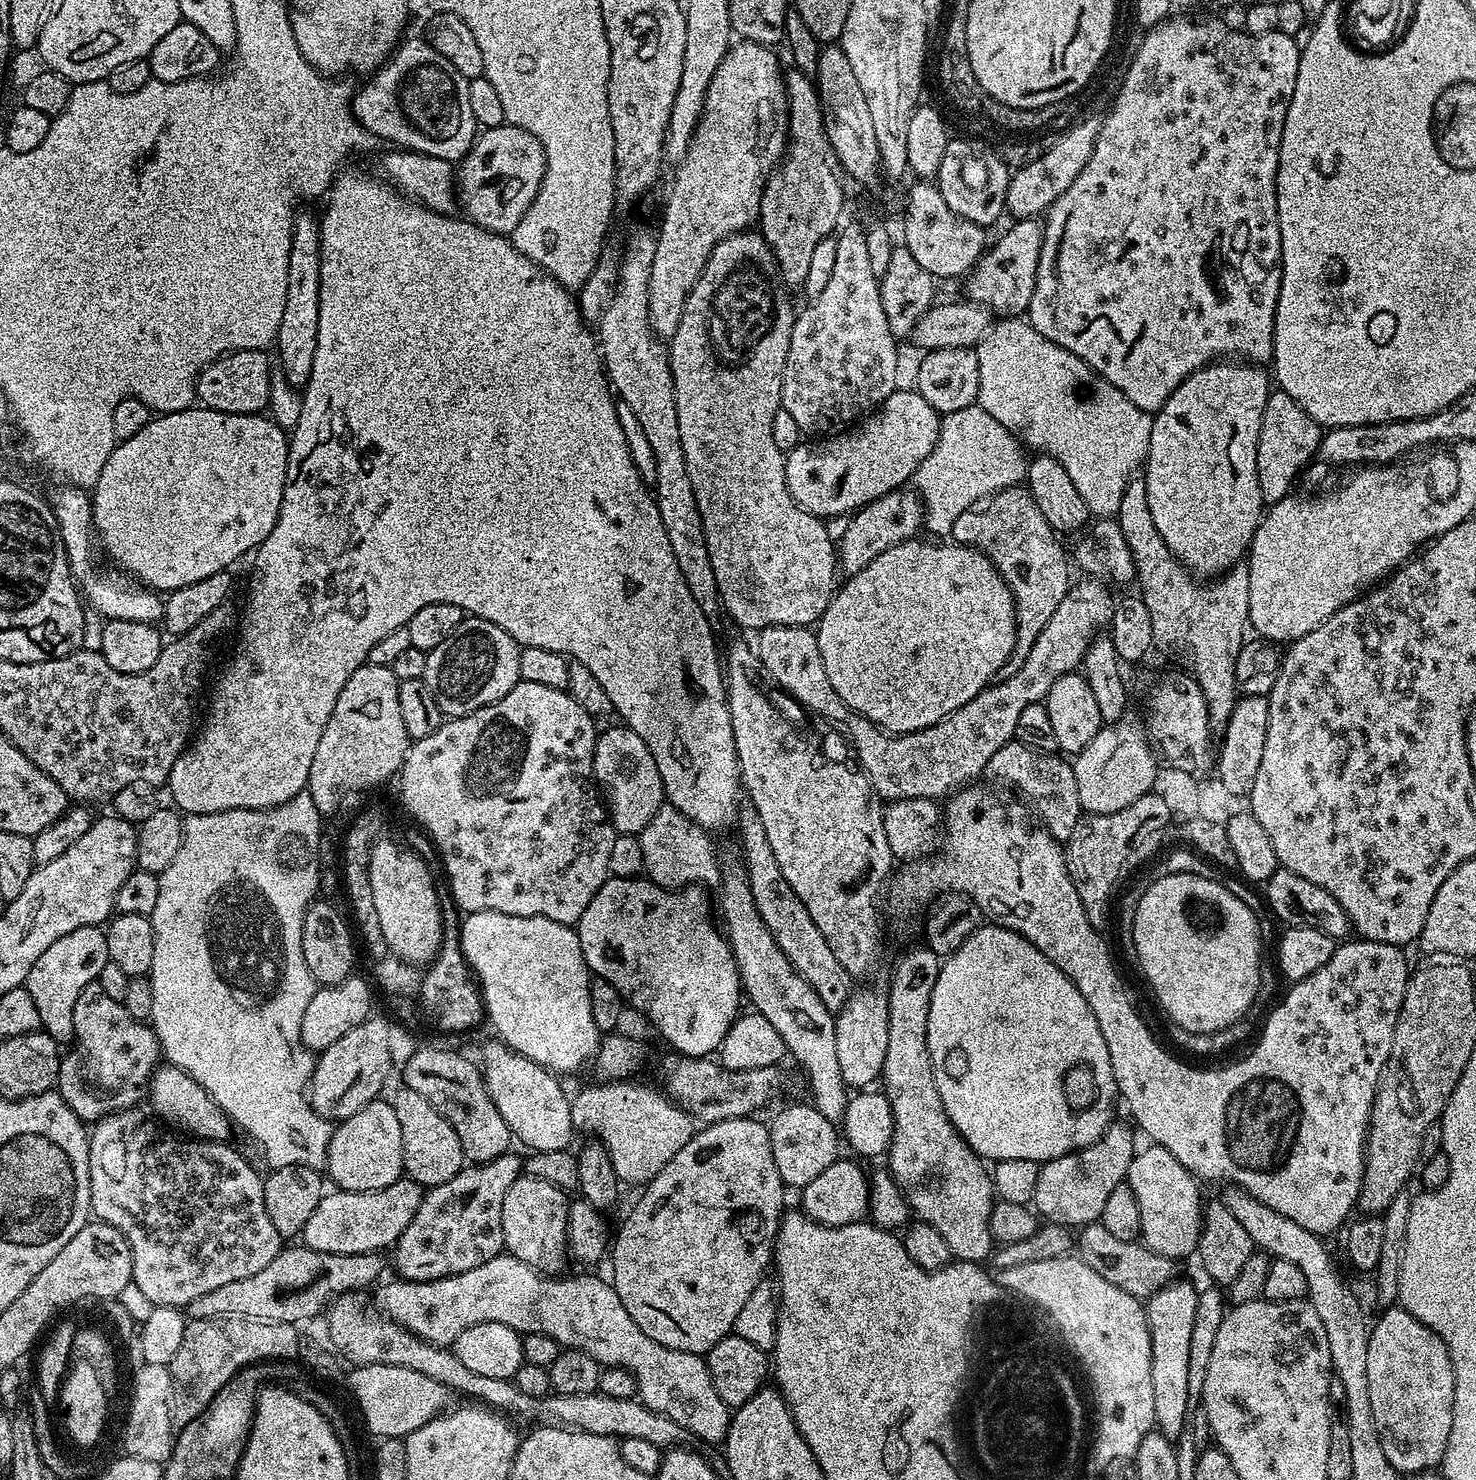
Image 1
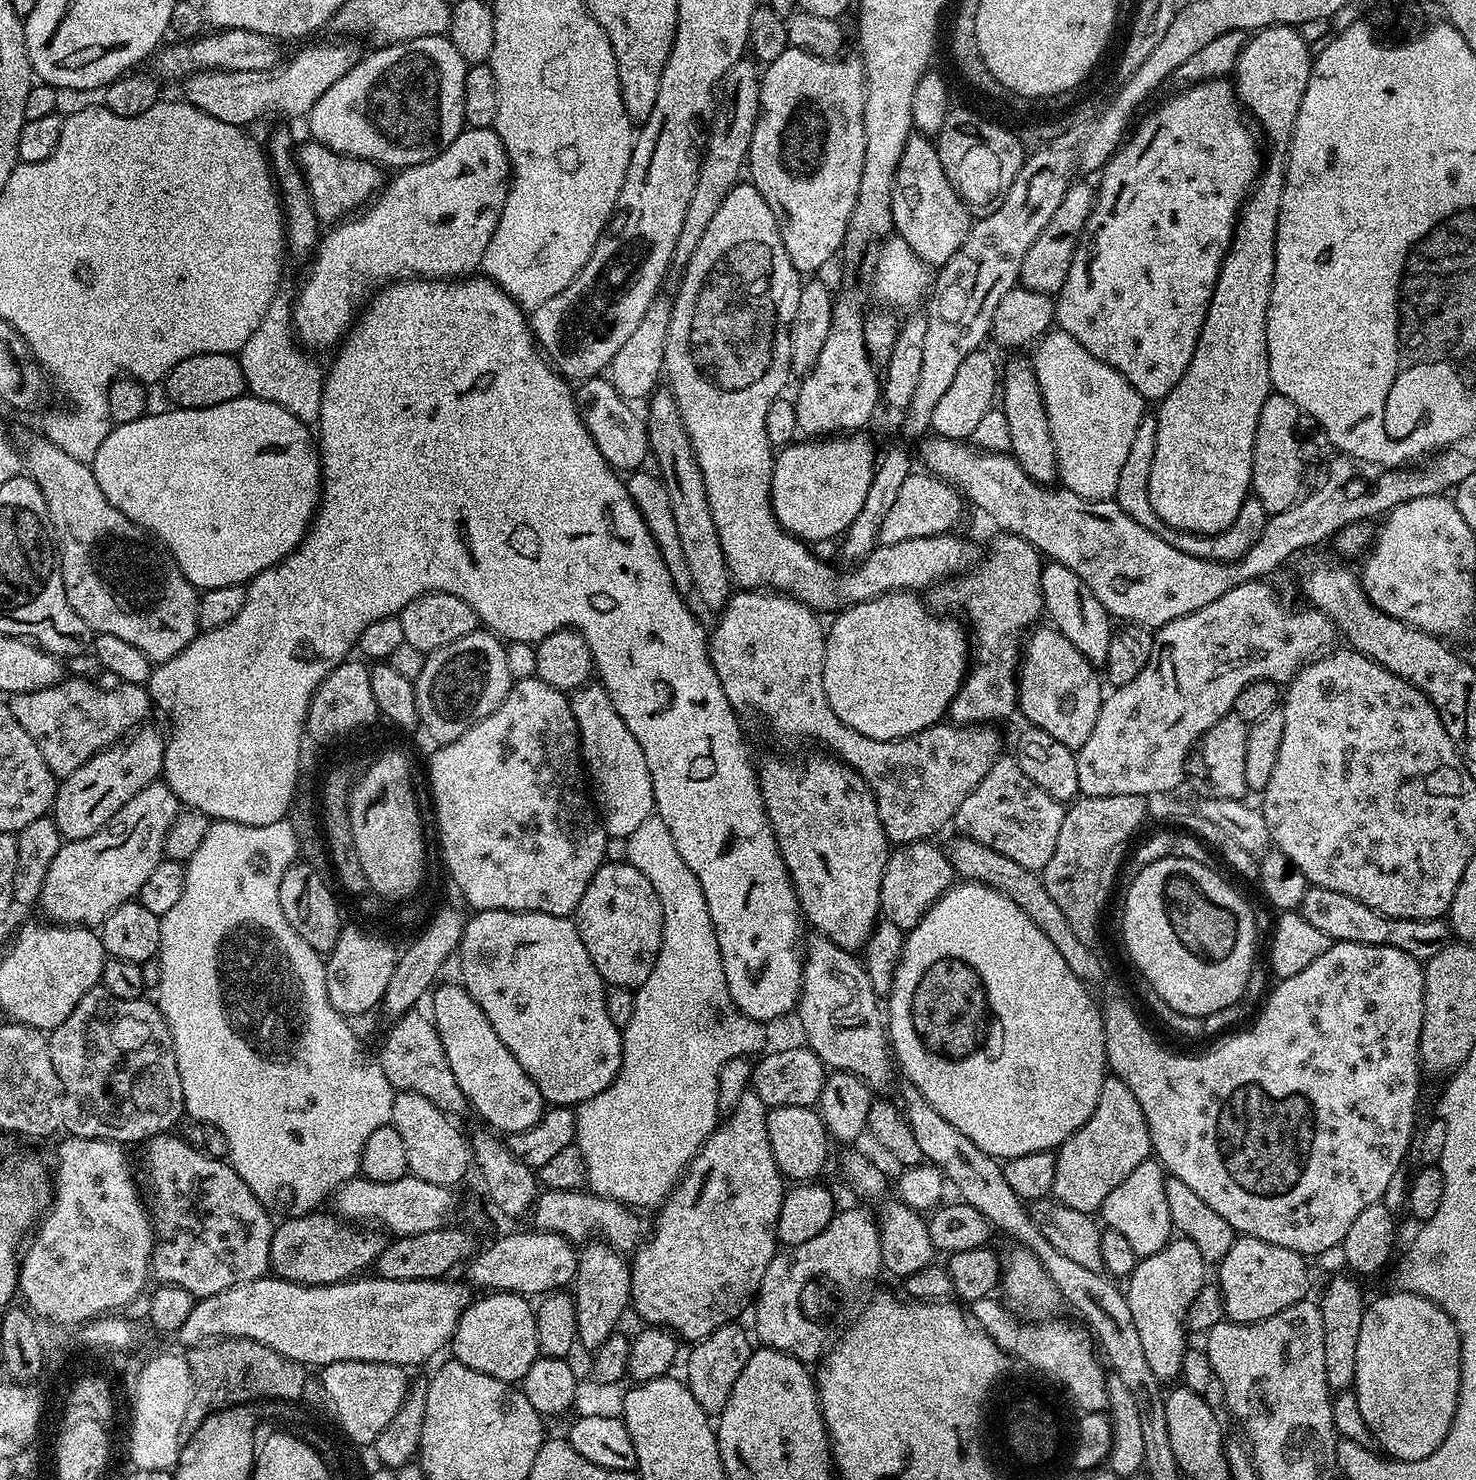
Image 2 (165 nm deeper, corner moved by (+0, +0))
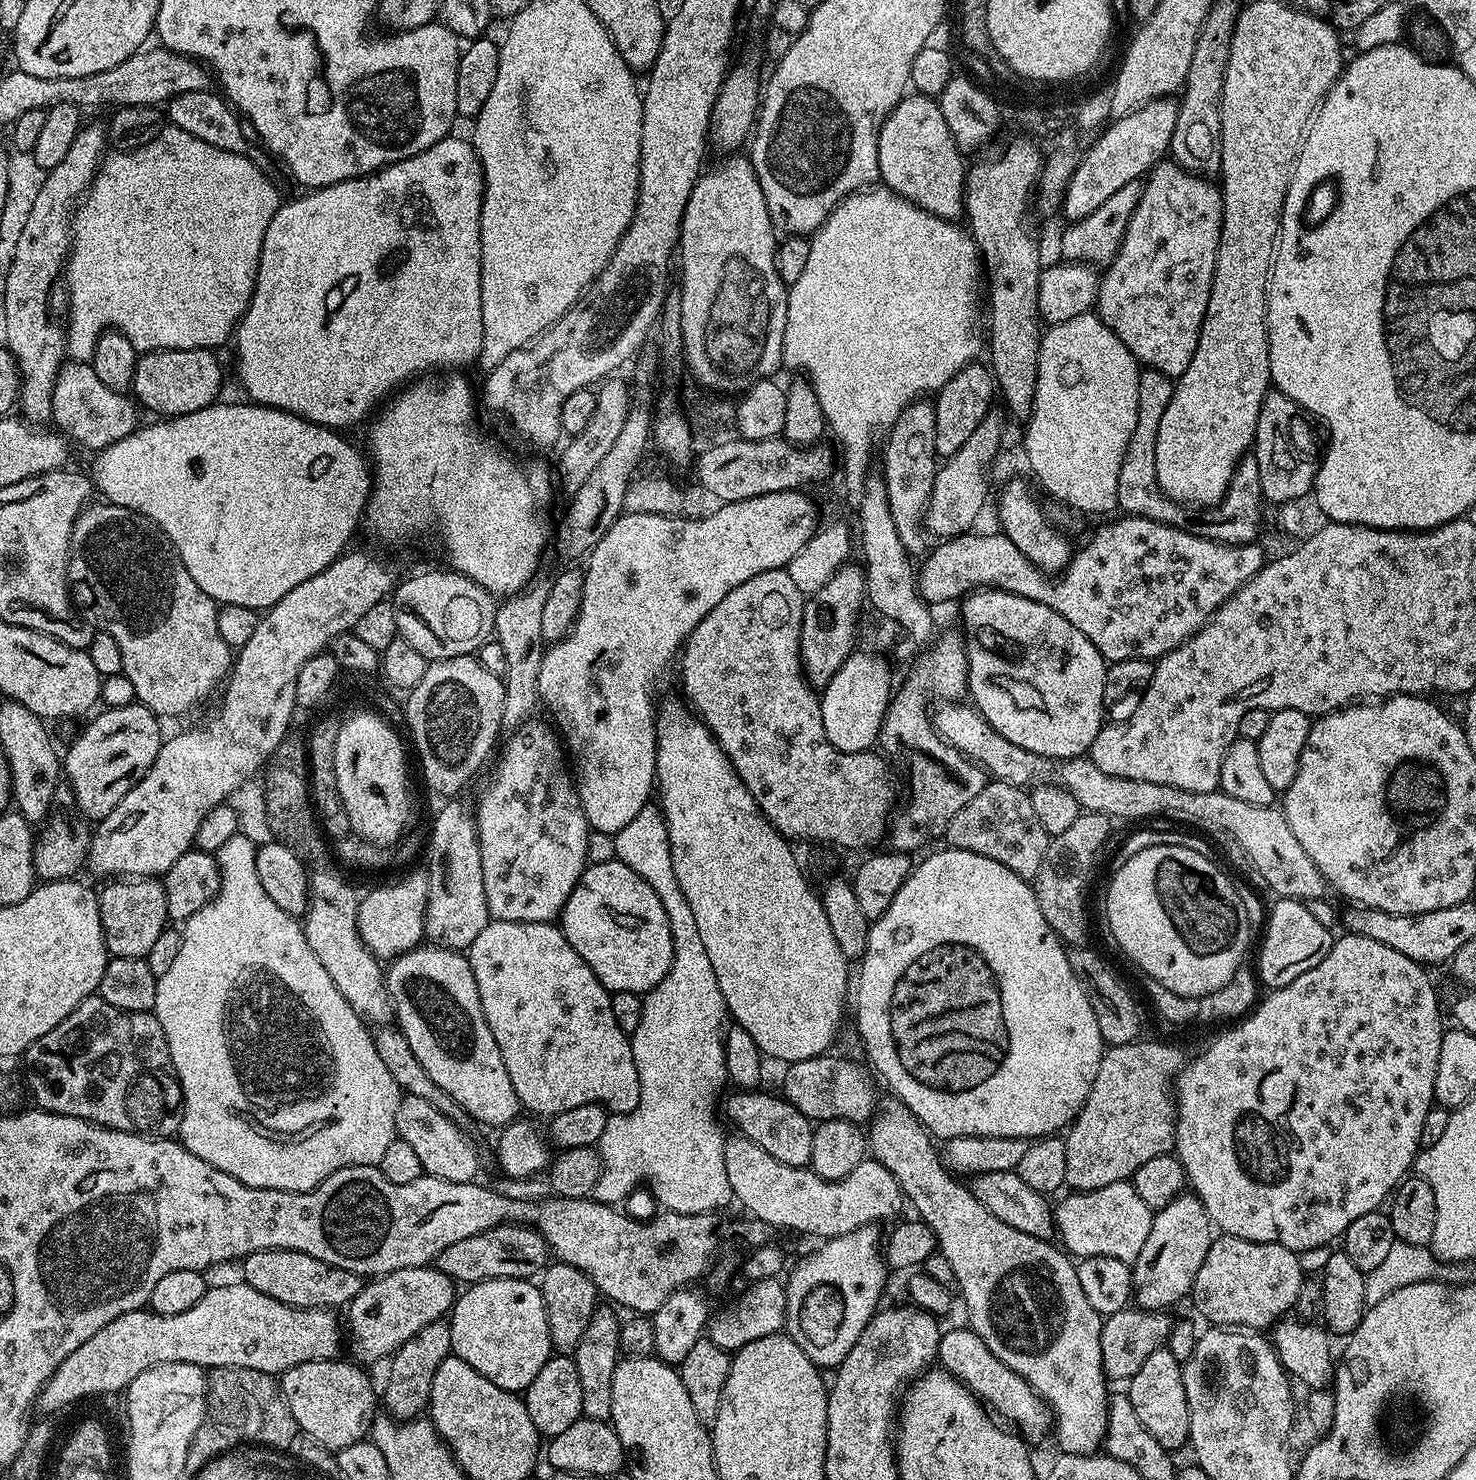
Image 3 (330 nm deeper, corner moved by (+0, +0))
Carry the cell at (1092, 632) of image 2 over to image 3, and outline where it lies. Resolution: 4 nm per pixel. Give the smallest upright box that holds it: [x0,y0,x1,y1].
[996,480,1073,574]

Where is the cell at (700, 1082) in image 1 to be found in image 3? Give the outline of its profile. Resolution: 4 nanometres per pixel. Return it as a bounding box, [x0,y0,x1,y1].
[782,1055,878,1126]

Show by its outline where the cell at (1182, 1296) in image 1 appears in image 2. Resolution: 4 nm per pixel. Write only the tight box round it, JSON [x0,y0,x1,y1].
[1126,1238,1206,1382]

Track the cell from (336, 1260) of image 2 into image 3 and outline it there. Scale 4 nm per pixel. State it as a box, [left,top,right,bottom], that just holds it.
[243,1250,365,1310]

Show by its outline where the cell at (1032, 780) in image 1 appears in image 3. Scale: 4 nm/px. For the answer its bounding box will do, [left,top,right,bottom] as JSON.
[946,780,1050,878]

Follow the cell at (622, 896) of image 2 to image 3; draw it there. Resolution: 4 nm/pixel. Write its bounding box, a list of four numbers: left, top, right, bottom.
[558,859,672,994]

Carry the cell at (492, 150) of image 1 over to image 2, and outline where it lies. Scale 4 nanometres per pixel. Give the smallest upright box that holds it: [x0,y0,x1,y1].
[292,127,512,350]

